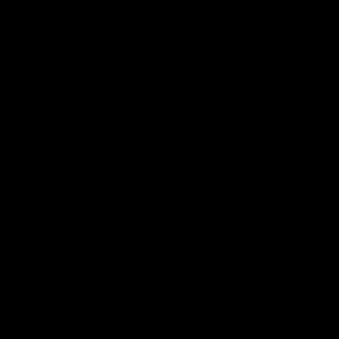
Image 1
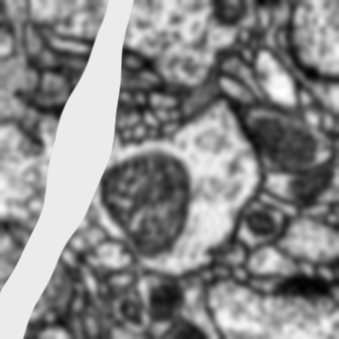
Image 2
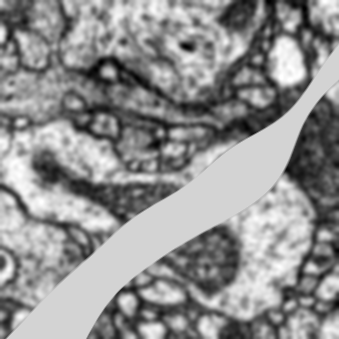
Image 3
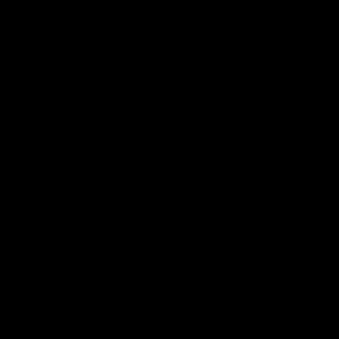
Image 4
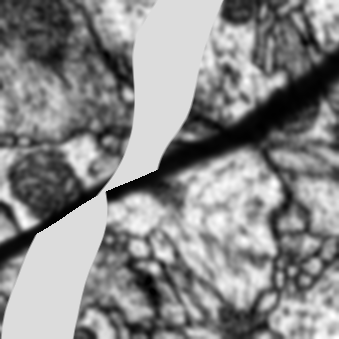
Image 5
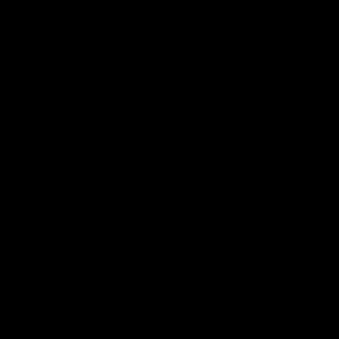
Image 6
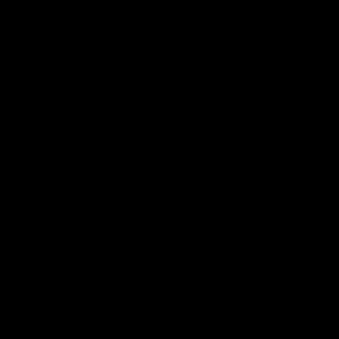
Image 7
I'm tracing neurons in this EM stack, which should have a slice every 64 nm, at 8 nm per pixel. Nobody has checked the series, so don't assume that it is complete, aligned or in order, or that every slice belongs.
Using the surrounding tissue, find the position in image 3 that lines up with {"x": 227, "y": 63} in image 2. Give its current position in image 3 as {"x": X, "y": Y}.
{"x": 239, "y": 72}

